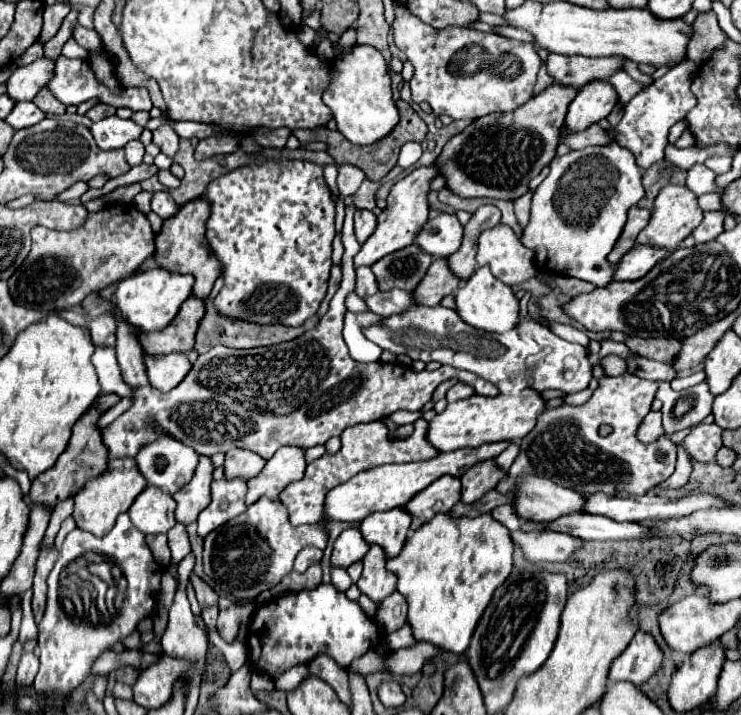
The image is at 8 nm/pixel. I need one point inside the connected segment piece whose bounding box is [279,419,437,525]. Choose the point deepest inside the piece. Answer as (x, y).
(363, 447)

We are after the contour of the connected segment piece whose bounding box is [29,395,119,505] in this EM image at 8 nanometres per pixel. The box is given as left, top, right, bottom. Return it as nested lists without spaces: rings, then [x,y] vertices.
[[[103,395],[99,399],[99,403],[85,417],[81,417],[81,421],[77,421],[77,425],[73,427],[71,441],[69,441],[65,453],[61,453],[61,457],[57,459],[57,465],[53,465],[53,469],[41,473],[41,477],[37,477],[37,481],[33,481],[31,493],[29,493],[29,499],[33,503],[57,505],[63,499],[77,493],[89,479],[99,477],[103,473],[103,469],[105,469],[105,465],[109,461],[109,455],[107,455],[107,449],[105,449],[105,445],[101,441],[101,431],[95,427],[95,421],[99,419],[101,413],[105,413],[117,401],[119,401],[117,395]]]

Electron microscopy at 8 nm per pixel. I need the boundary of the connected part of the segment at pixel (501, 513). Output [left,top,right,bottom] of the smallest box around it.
[491,505,521,531]

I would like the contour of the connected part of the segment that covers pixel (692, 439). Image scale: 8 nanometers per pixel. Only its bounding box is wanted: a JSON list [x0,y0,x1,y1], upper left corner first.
[683,423,723,461]

